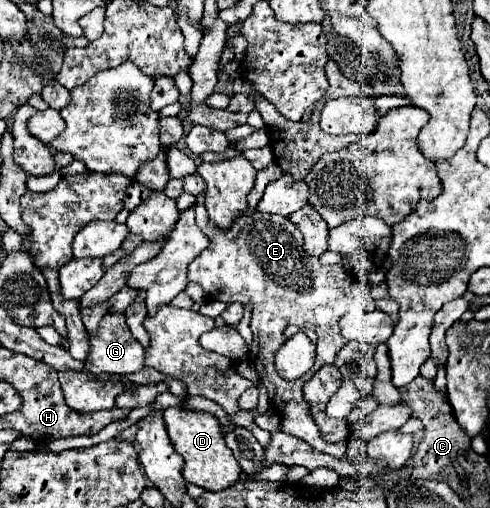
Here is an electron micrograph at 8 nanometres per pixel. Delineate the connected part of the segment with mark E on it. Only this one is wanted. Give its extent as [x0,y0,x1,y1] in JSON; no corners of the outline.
[189,204,359,456]

